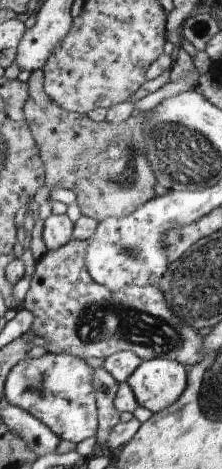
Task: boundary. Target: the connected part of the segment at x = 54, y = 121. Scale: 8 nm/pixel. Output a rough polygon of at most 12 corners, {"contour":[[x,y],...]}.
{"contour":[[31,72],[24,111],[49,191],[124,217],[156,197],[145,121],[61,108]]}

